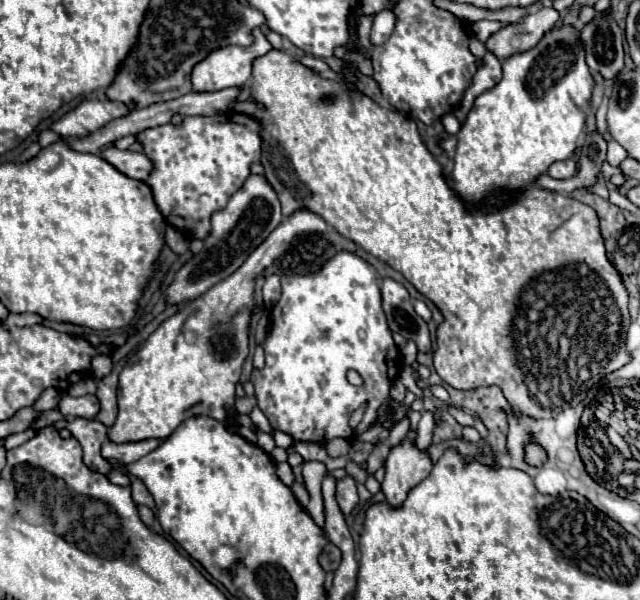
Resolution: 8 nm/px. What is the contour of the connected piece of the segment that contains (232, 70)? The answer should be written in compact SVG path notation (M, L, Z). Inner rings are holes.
M261 31L255 33L257 39L251 47L223 47L221 51L213 51L213 55L209 55L209 59L203 59L201 63L197 63L197 67L193 69L191 81L193 81L193 91L197 93L205 93L205 91L221 91L225 87L237 87L249 81L251 75L251 65L253 59L257 55L265 55L271 49L271 43L263 37Z

